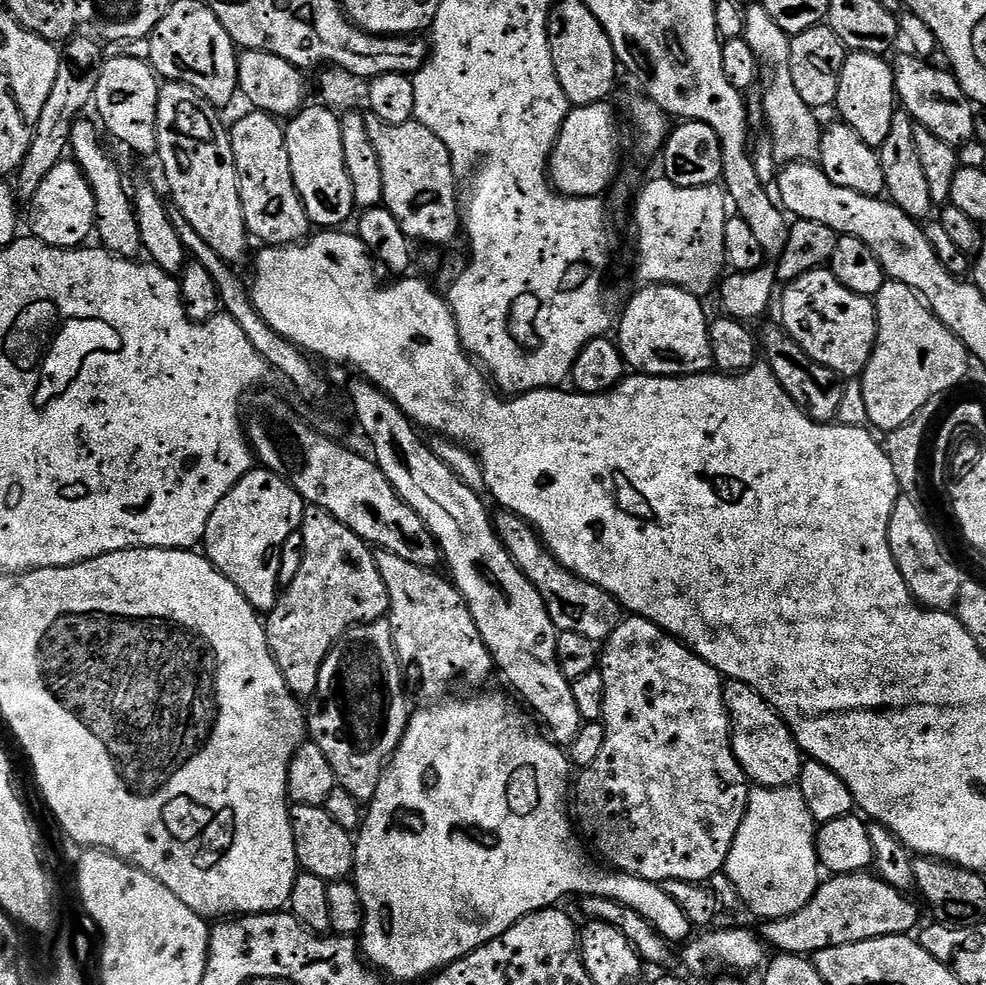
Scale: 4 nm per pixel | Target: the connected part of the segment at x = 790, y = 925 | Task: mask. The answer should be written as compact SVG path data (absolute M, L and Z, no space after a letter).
M868 870L832 874L798 914L767 921L763 925L762 939L769 949L776 948L772 950L777 953L807 957L830 946L846 946L883 936L903 936L921 923L921 905L912 898L894 890L894 886Z

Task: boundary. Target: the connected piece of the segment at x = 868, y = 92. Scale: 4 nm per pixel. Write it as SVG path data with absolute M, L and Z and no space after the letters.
M865 52L845 55L834 105L835 111L840 111L839 119L848 124L854 134L866 142L866 146L877 150L882 142L886 142L886 137L890 134L890 122L894 122L894 114L898 110L893 65L886 61L884 56Z

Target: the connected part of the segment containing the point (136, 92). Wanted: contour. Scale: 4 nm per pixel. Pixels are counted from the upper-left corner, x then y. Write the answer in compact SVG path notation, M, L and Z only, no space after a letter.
M114 58L104 61L104 69L98 78L98 90L94 101L94 112L104 119L103 127L108 127L107 135L129 144L140 156L148 156L157 151L156 107L162 84L152 65L138 58Z

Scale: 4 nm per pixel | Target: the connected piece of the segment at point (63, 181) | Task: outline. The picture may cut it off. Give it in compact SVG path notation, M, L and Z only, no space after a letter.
M60 160L58 166L42 178L42 186L38 186L29 208L32 208L28 212L28 220L32 223L30 232L37 240L55 248L79 248L89 243L88 235L93 235L96 226L94 194L75 160Z

